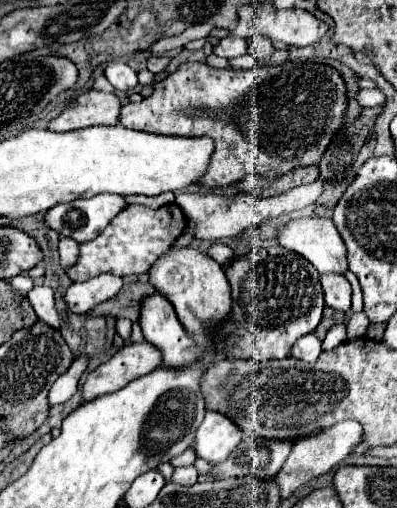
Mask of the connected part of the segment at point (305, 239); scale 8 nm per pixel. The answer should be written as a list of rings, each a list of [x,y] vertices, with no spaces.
[[[298,217],[290,219],[286,225],[280,227],[276,235],[276,243],[288,251],[294,251],[296,255],[308,259],[318,273],[344,273],[348,269],[346,263],[346,247],[344,241],[334,225],[332,219],[328,217]]]

